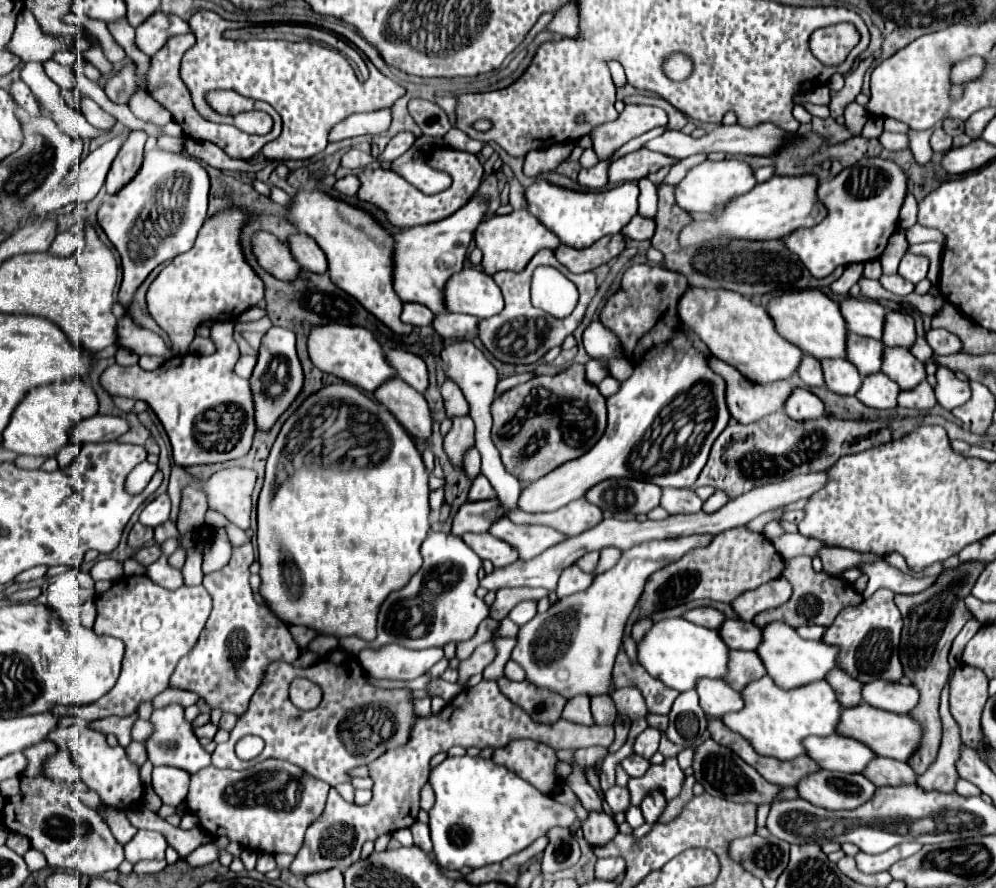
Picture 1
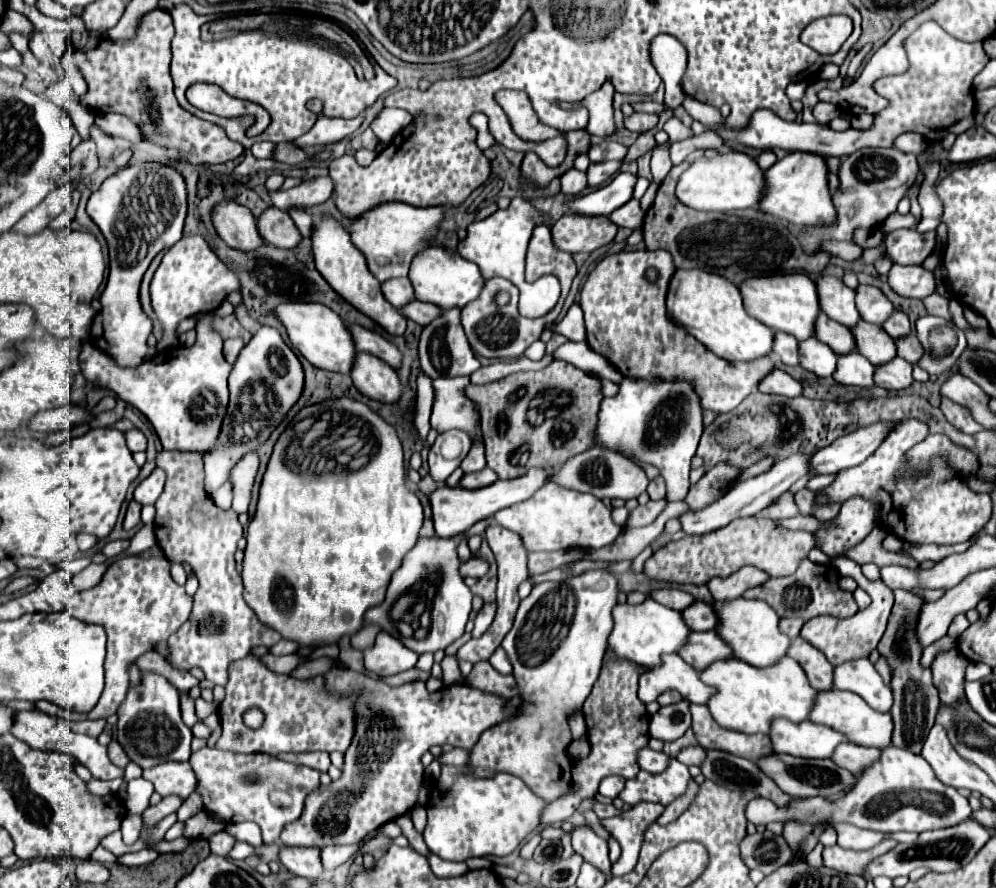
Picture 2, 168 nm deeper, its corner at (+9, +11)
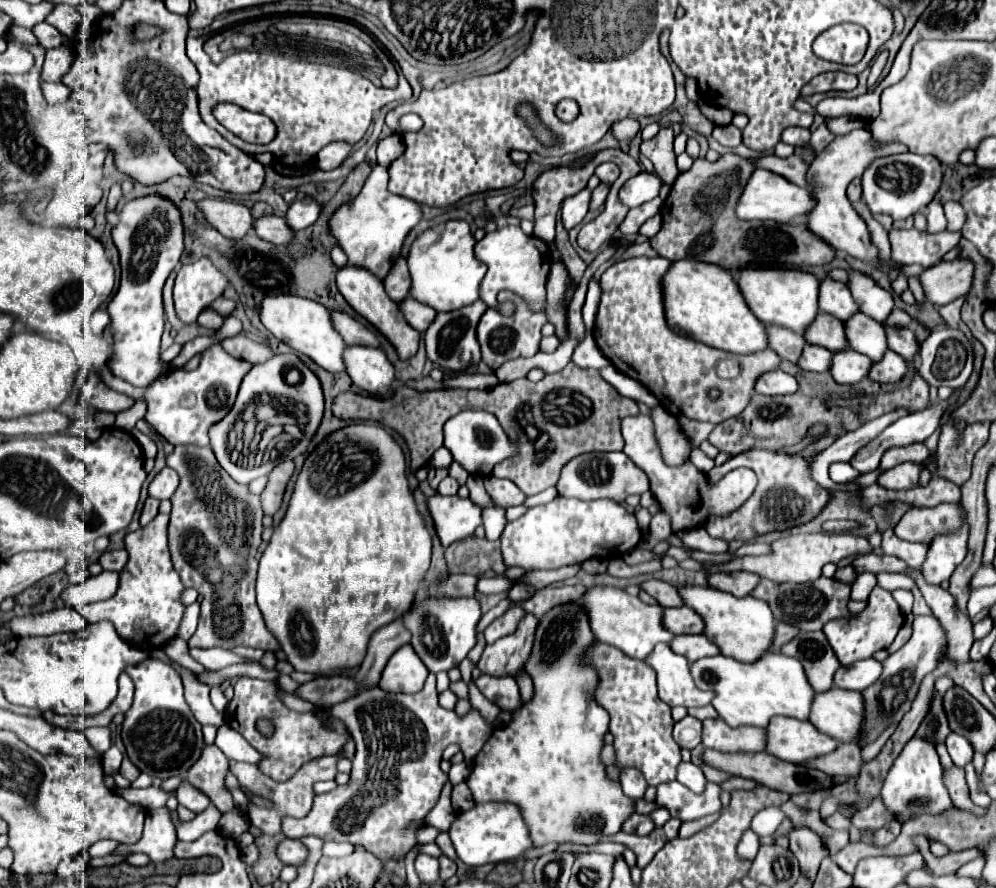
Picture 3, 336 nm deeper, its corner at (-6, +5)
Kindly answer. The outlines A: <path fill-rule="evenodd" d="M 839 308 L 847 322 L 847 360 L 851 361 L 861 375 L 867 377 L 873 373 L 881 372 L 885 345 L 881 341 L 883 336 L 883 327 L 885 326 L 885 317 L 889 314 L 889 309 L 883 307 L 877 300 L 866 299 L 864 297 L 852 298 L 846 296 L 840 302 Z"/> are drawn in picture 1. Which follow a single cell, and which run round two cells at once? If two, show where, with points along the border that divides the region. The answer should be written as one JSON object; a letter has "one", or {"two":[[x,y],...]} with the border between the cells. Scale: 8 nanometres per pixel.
{"A":{"two":[[849,333],[855,332],[880,340]]}}

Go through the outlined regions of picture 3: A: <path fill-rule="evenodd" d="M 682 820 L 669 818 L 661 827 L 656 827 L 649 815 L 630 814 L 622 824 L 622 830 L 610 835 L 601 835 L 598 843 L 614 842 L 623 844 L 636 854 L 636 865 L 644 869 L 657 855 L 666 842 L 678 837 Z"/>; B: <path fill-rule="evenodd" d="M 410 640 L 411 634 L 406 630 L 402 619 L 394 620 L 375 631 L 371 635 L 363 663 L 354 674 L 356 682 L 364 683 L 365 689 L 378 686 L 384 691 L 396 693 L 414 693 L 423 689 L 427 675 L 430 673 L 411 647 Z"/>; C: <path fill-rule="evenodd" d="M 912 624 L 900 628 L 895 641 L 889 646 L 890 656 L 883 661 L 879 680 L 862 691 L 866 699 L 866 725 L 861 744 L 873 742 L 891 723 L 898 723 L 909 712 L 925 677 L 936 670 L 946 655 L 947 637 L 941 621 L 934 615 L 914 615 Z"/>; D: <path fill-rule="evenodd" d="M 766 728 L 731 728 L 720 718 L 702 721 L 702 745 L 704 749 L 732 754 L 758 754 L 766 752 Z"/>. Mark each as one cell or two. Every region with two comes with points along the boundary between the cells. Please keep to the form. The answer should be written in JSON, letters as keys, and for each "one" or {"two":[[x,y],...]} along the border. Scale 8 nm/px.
{"A":{"two":[[656,827],[646,834],[631,833],[622,829]]},"B":{"two":[[409,644],[401,645],[390,656],[379,676],[377,685]]},"C":{"two":[[912,624],[908,640],[890,652]]},"D":"one"}

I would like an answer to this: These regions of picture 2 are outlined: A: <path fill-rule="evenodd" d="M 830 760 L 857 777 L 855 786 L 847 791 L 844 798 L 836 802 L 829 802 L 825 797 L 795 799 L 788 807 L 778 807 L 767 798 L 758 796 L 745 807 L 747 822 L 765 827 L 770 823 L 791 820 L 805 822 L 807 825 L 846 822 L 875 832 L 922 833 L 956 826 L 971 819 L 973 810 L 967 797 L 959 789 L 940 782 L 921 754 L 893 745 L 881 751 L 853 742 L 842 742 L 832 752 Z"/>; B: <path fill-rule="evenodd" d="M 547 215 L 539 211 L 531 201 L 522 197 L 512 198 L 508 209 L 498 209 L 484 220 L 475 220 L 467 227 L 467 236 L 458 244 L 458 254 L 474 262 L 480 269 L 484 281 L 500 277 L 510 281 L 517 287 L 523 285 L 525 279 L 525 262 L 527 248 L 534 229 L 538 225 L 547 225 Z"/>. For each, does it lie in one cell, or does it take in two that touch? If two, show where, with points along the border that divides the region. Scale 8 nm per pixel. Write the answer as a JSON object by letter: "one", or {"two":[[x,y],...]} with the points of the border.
{"A":{"two":[[881,751],[879,758],[857,777]]},"B":"one"}

